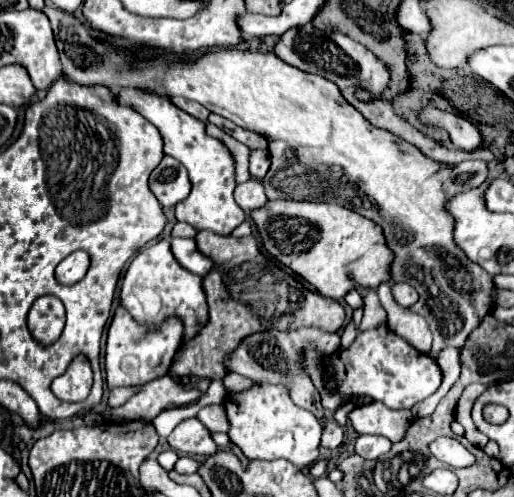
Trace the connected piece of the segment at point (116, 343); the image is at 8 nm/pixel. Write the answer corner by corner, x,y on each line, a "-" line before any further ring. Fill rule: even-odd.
117,308
107,332
107,354
105,354
107,386
109,388
137,386
161,378
163,374
169,372
171,360
179,350
181,340
183,340
183,324
179,318
169,318
165,324
161,324
159,330
149,330
139,326
127,312
123,312
123,308

